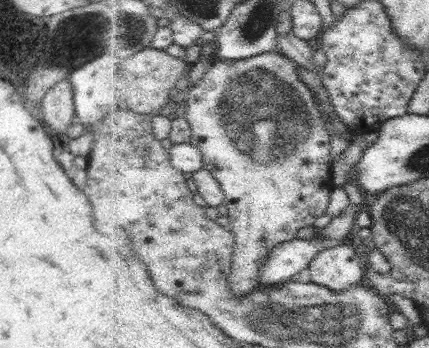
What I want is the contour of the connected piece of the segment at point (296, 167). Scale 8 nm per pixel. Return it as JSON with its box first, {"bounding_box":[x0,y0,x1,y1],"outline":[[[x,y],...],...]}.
{"bounding_box":[186,50,337,297],"outline":[[[278,50],[243,61],[219,60],[214,58],[212,68],[205,74],[204,78],[190,90],[190,98],[188,98],[186,102],[187,117],[193,129],[191,142],[203,150],[206,163],[205,167],[210,169],[212,174],[215,174],[216,178],[219,178],[220,182],[223,184],[224,192],[227,194],[225,206],[230,211],[230,224],[231,228],[236,233],[237,240],[232,253],[231,283],[232,290],[235,291],[236,295],[240,295],[240,297],[250,295],[259,285],[260,280],[262,280],[262,272],[264,272],[264,262],[270,258],[272,250],[275,250],[278,246],[284,245],[286,242],[296,240],[296,238],[299,238],[299,232],[303,228],[316,224],[316,220],[318,220],[320,216],[329,213],[332,203],[332,193],[337,187],[337,185],[334,184],[334,174],[332,170],[334,158],[332,158],[332,132],[330,132],[330,128],[328,128],[329,117],[320,106],[315,92],[313,92],[310,86],[303,80],[301,70],[304,70],[304,67],[296,63],[294,59],[288,57],[283,51],[278,52]]]}

